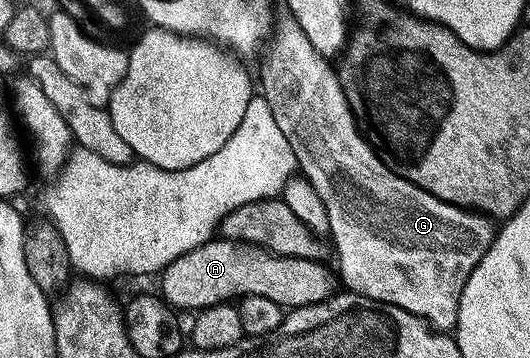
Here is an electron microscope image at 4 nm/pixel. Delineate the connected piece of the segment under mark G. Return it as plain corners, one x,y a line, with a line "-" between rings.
283,16
277,19
273,42
274,47
265,51
260,94
268,100
272,116
276,116
276,125
280,132
284,132
284,140
292,144
301,177
307,178
312,188
320,192
320,200
324,200
324,208
328,208
329,237
334,238
334,250
338,253
336,270
341,285
343,282
349,293
404,308
404,312
420,316
435,330
453,331
458,324
464,284
468,284
468,276
472,276
494,243
495,219
440,200
416,183
402,178
395,170
388,169
359,130
335,67
308,44
308,36
304,36
294,18

